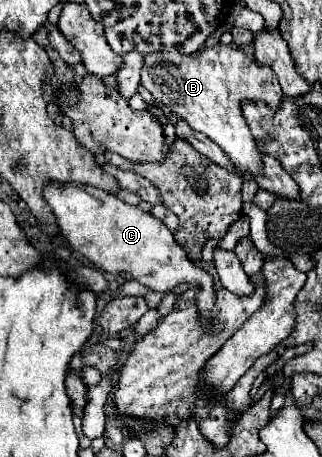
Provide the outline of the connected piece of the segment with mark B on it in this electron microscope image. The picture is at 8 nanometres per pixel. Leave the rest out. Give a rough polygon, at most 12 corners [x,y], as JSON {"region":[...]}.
{"region":[[235,45],[145,55],[141,85],[263,173],[241,103],[281,107],[271,67]]}

